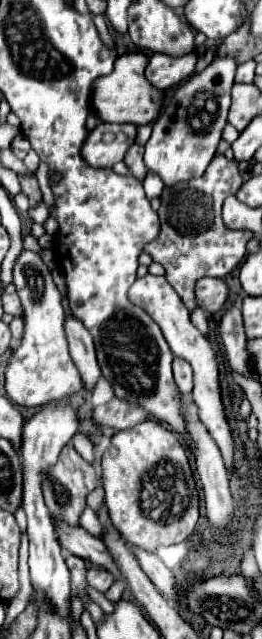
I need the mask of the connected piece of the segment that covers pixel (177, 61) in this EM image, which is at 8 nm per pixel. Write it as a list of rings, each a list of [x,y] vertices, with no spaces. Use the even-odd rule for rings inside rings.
[[[189,51],[189,55],[153,53],[145,75],[155,87],[169,89],[193,75],[197,59],[199,59],[197,51]]]

